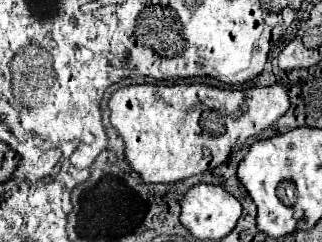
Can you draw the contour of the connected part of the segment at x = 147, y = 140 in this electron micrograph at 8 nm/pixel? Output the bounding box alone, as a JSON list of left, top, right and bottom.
[109,84,289,184]

